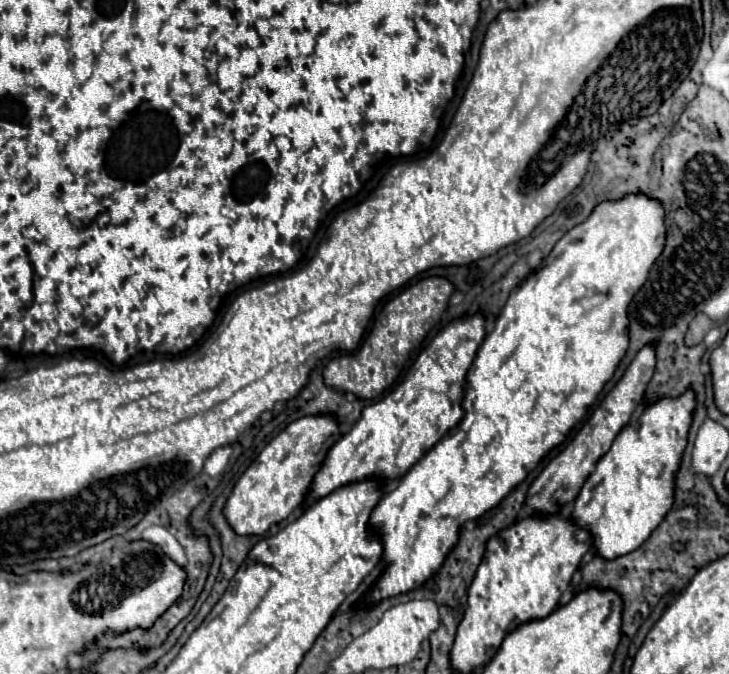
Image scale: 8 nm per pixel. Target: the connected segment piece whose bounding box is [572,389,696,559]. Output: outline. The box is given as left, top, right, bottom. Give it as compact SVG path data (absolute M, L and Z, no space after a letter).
M686 389L678 397L650 403L636 423L626 425L610 451L586 479L572 511L576 525L588 529L598 553L616 559L638 549L662 523L674 503L674 479L688 443L688 429L696 409L696 395Z

